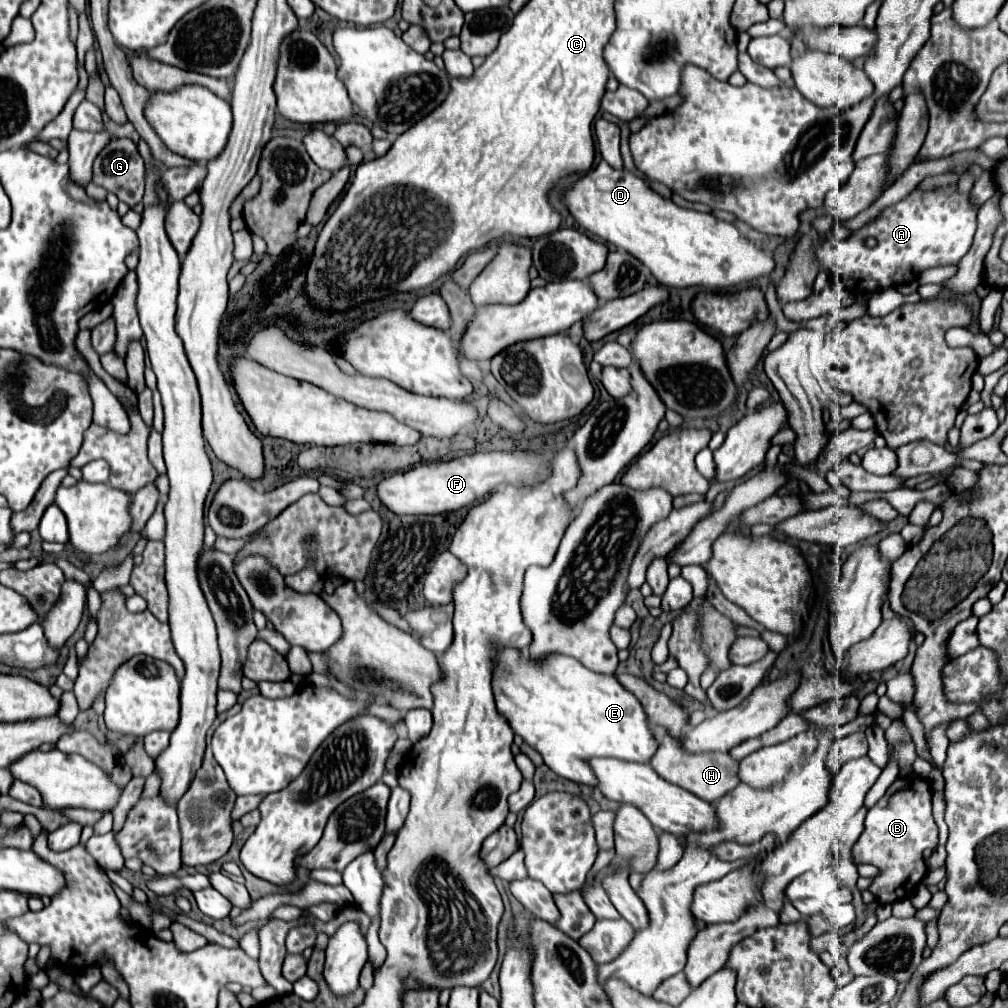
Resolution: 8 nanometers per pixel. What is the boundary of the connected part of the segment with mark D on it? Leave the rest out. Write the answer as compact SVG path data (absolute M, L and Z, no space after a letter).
M604 160L586 176L582 176L572 186L572 190L566 192L564 200L580 226L636 256L644 266L650 268L652 276L668 288L702 286L712 292L726 292L734 286L746 286L758 278L766 278L776 268L772 254L756 246L752 240L744 238L734 224L718 220L712 214L680 208L672 200L664 200L660 194L656 194L642 178L626 170L616 170Z

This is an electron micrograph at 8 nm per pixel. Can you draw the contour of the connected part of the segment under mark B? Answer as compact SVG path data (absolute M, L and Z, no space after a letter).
M910 774L896 778L888 792L878 800L874 808L868 810L864 820L864 832L854 844L852 856L854 862L866 862L878 868L878 874L872 878L868 892L880 902L890 904L902 898L908 898L910 892L926 876L926 864L922 852L934 848L938 842L938 826L932 818L932 788L930 782Z

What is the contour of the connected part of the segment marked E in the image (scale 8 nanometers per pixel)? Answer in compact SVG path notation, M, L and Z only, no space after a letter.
M502 650L494 674L494 698L498 712L508 720L512 730L520 734L528 746L536 748L542 754L544 764L550 770L572 782L588 784L594 788L598 786L598 778L590 768L592 758L618 758L648 764L654 756L654 750L658 750L654 728L638 698L628 692L616 680L616 676L602 676L590 672L570 656L550 654L546 656L546 660L532 662L518 650Z

